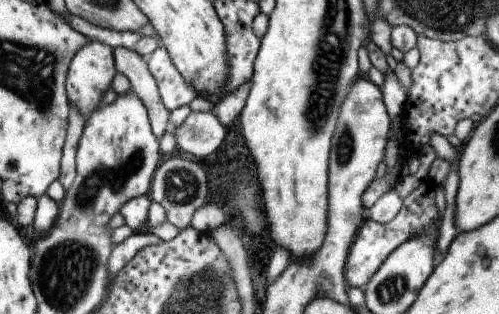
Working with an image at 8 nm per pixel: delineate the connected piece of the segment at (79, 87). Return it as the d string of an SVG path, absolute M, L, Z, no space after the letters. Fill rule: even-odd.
M90 42L82 52L74 58L74 64L70 68L68 76L68 96L72 102L72 108L78 108L86 118L90 118L96 110L104 106L104 98L114 86L118 76L118 64L116 64L116 52L106 42Z

